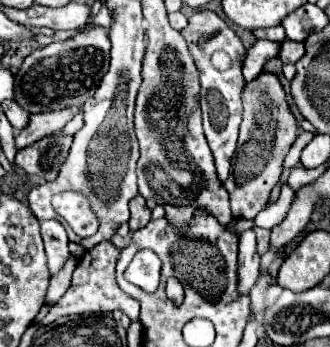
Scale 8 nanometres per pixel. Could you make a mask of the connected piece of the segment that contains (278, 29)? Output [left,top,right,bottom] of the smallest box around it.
[252,26,286,42]

